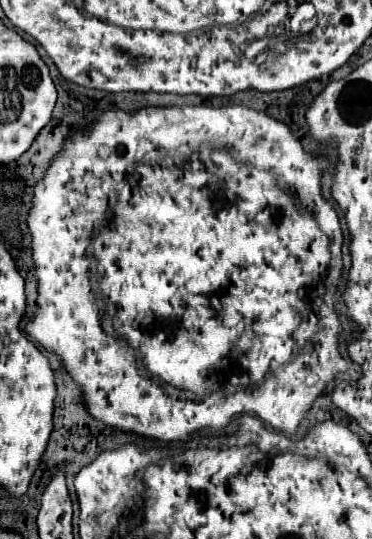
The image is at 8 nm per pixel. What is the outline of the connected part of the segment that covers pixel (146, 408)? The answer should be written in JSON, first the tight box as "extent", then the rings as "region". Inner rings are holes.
{"extent":[24,106,352,442],"region":[[[152,106],[152,108],[138,110],[136,114],[126,114],[122,110],[102,112],[94,124],[90,124],[82,132],[74,132],[66,140],[66,146],[60,152],[60,156],[50,162],[46,176],[34,186],[34,198],[32,198],[32,210],[28,216],[28,226],[32,232],[32,242],[34,242],[32,258],[36,264],[40,292],[38,292],[38,300],[36,300],[38,312],[26,324],[24,330],[34,340],[38,340],[42,346],[46,346],[46,350],[52,350],[62,356],[68,374],[82,386],[84,404],[86,404],[88,412],[96,420],[102,420],[108,426],[114,426],[114,428],[120,428],[126,432],[136,432],[146,438],[170,442],[170,440],[180,440],[200,428],[222,428],[238,414],[256,414],[264,424],[268,424],[280,432],[294,434],[302,416],[312,408],[314,400],[322,394],[324,386],[338,374],[352,372],[350,362],[344,360],[338,352],[338,332],[342,328],[336,318],[336,310],[330,310],[330,290],[326,290],[326,294],[322,290],[322,278],[326,272],[328,272],[328,276],[324,278],[324,286],[328,286],[330,282],[338,282],[340,272],[342,272],[342,258],[340,258],[342,230],[340,230],[336,210],[320,194],[322,168],[324,168],[324,160],[308,156],[304,152],[300,140],[290,132],[290,128],[286,124],[270,118],[264,112],[250,110],[244,106],[228,106],[228,108],[208,108],[208,106],[154,108]],[[138,184],[144,188],[142,192],[138,192]],[[288,192],[298,196],[302,200],[302,208],[310,208],[310,212],[314,212],[314,216],[310,212],[302,214],[302,210],[294,204],[294,198]],[[106,210],[108,210],[108,215],[112,212],[114,216],[108,218],[108,224],[104,228],[104,212]],[[102,216],[103,228],[100,229],[97,226],[100,226],[98,223]],[[90,242],[92,242],[94,256],[90,254]],[[142,356],[144,356],[142,366],[151,377],[142,375],[140,371]]]}

